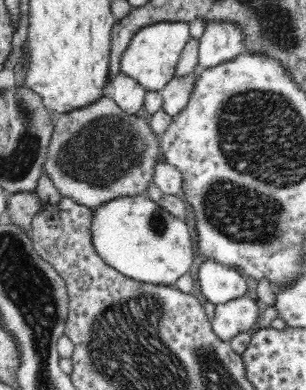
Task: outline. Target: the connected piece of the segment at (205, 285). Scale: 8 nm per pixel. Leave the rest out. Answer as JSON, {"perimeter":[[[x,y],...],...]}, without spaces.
{"perimeter":[[[216,261],[201,264],[198,281],[202,293],[216,305],[240,299],[248,293],[248,283],[240,270]]]}

